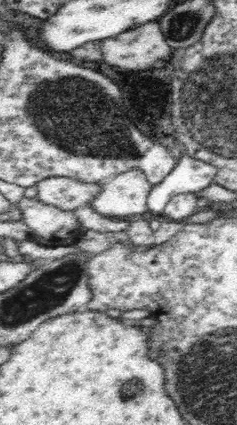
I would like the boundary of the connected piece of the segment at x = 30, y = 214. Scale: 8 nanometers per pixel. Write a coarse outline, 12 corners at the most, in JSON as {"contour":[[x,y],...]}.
{"contour":[[25,196],[22,221],[40,246],[73,245],[84,229],[72,211]]}

